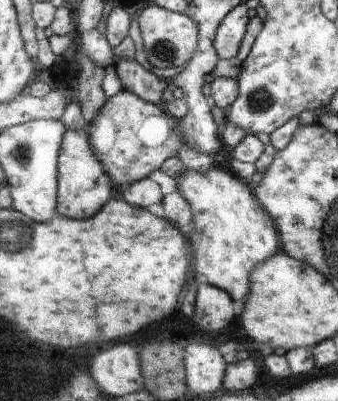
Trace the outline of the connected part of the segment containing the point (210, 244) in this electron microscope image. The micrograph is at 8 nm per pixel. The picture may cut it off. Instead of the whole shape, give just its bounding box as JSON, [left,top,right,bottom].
[175,163,278,301]

